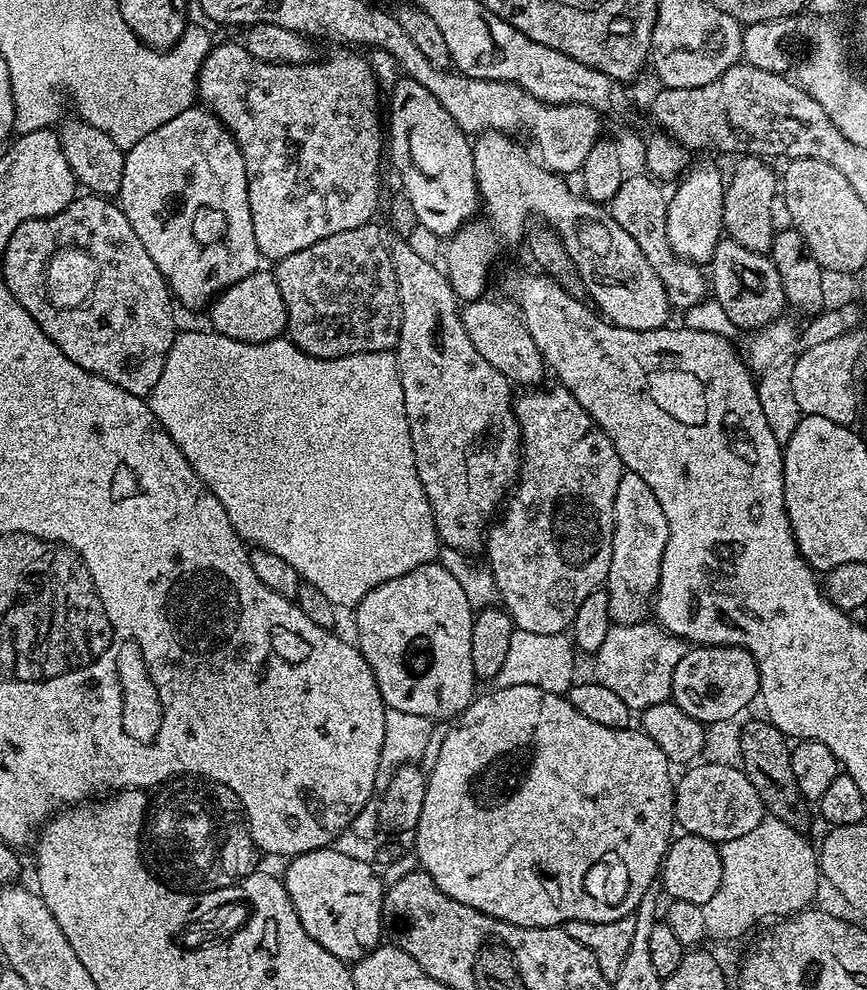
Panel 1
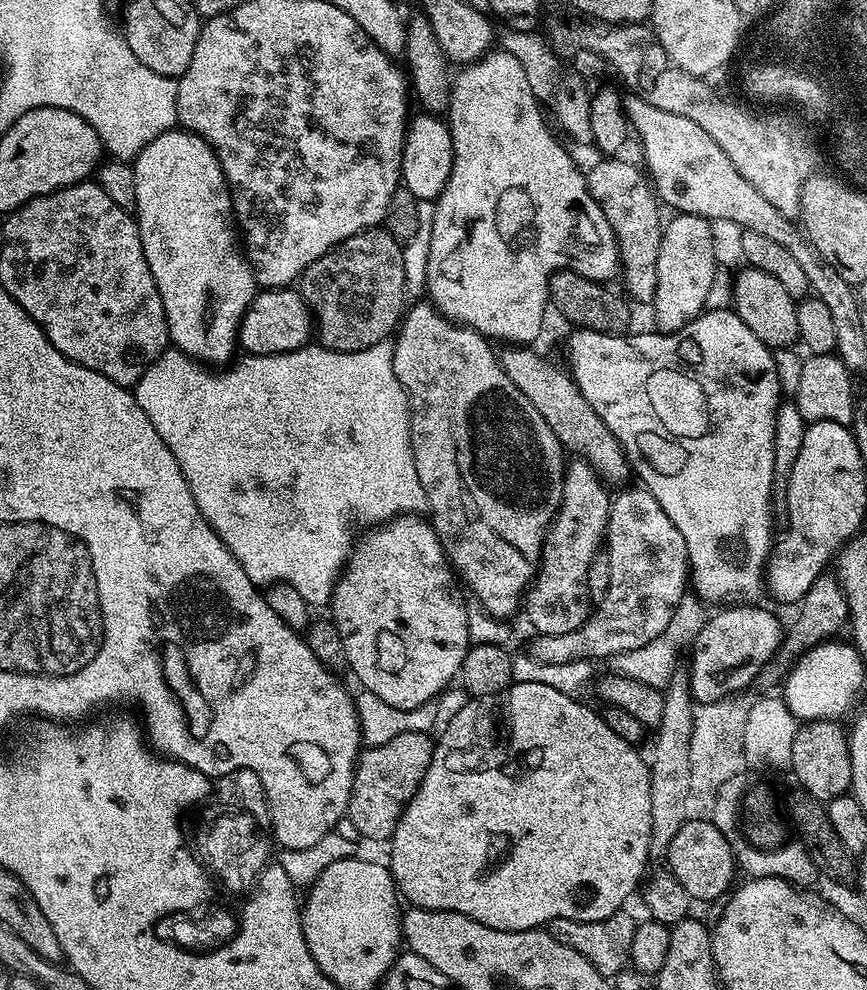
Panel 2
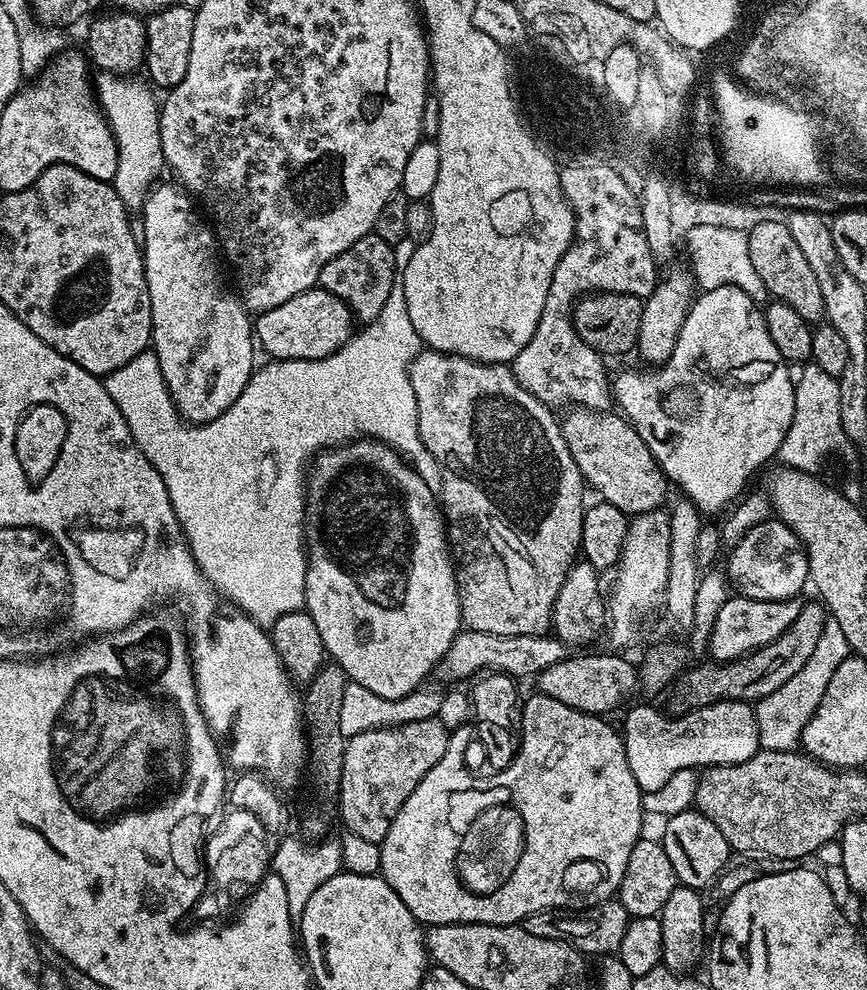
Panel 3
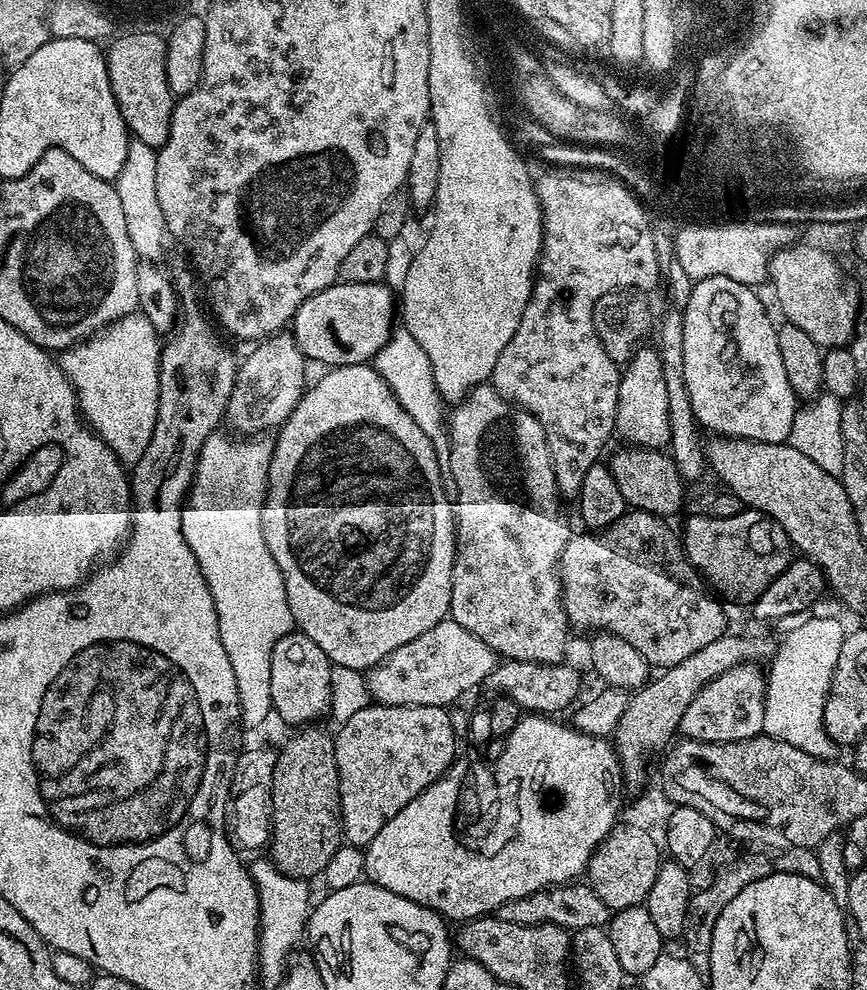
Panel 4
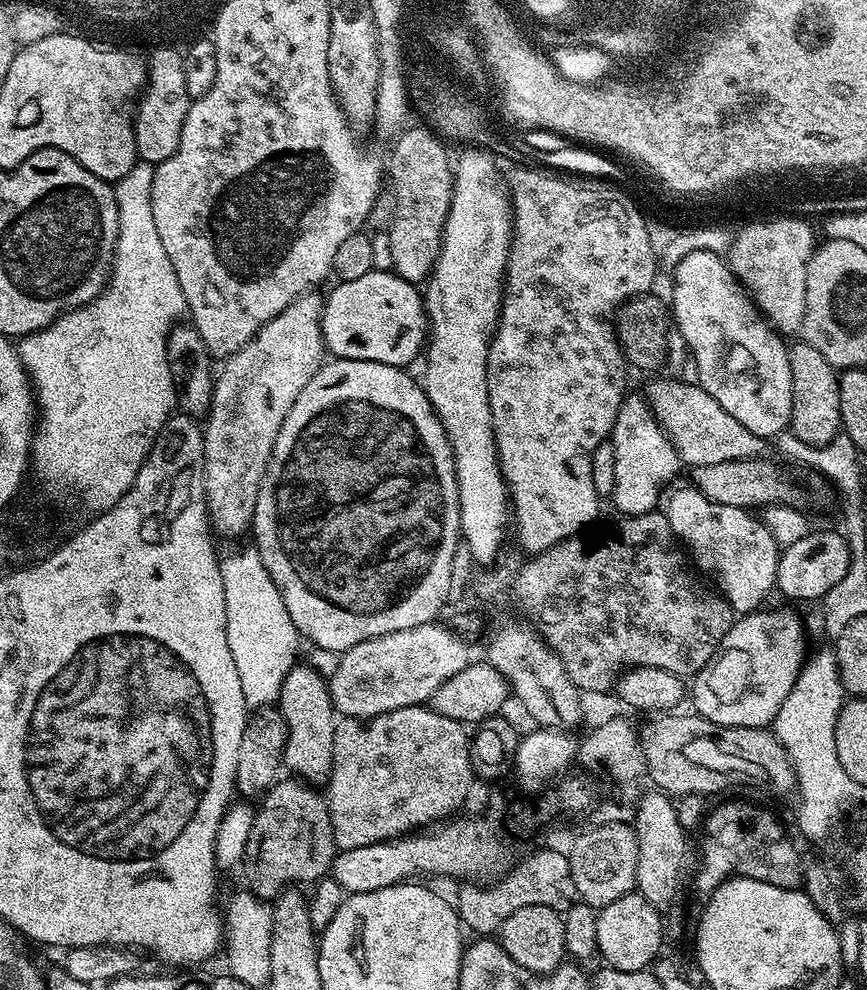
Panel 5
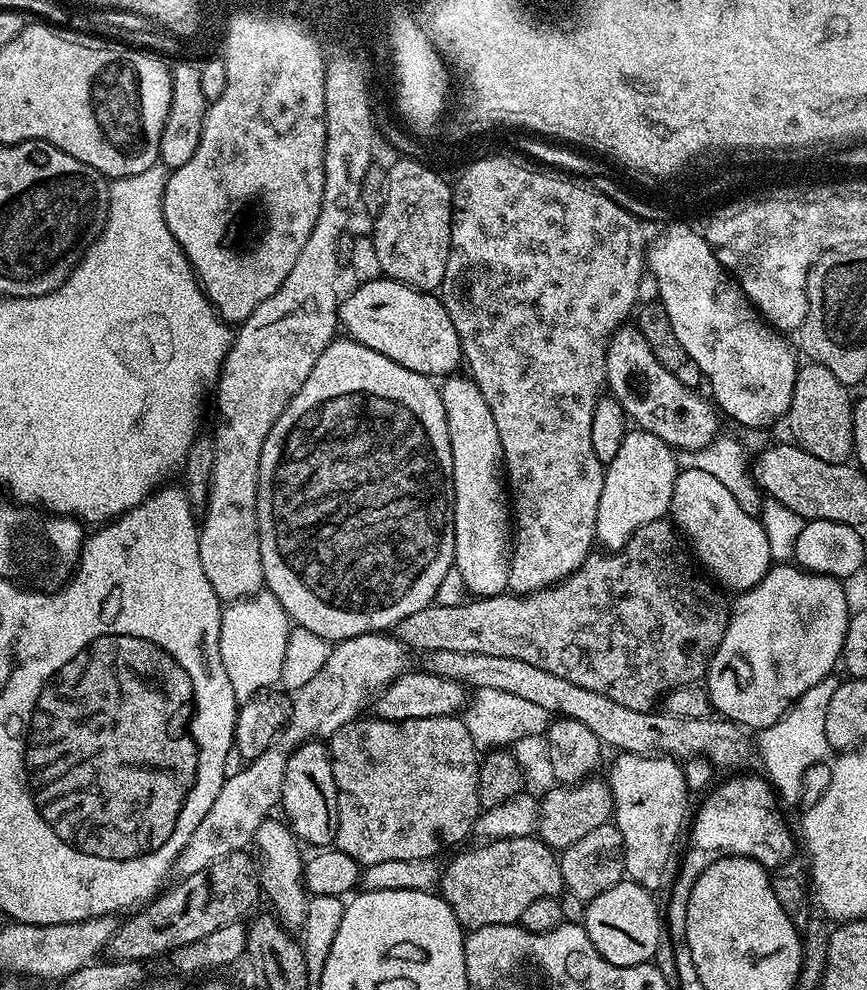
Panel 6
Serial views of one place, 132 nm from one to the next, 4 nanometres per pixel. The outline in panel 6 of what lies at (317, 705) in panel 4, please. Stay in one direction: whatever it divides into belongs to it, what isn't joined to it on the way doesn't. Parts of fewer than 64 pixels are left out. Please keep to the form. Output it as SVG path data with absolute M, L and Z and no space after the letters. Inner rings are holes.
M305 742L289 755L284 771L280 804L288 817L286 823L297 840L316 846L328 846L335 841L338 822L338 794L330 752L320 742Z

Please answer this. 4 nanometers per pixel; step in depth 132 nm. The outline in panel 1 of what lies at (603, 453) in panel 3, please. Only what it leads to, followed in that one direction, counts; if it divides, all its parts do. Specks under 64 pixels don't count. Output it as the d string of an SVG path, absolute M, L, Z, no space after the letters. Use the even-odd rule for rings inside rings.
M488 299L469 300L460 310L462 326L466 326L466 334L470 334L474 350L478 350L478 354L482 354L482 358L486 358L486 362L490 362L490 366L494 366L494 370L498 370L498 374L502 374L513 385L539 385L544 372L546 376L546 365L530 330L526 330L523 316L511 307L508 309L506 305Z

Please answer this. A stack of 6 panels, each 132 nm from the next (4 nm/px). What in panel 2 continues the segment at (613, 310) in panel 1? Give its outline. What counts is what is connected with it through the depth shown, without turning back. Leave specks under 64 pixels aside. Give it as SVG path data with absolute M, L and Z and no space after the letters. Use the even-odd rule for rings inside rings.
M492 50L489 51L488 55L483 56L480 60L475 60L473 64L465 64L455 73L454 79L452 81L452 97L450 98L450 106L448 107L446 113L446 123L450 134L452 135L452 173L450 178L446 182L446 186L442 190L442 194L436 197L434 201L434 207L436 207L436 213L432 216L432 233L428 236L428 265L424 268L424 276L428 279L428 296L427 299L431 303L435 304L437 310L441 315L447 316L449 320L455 320L457 324L462 324L466 328L473 328L475 332L480 332L482 335L488 337L489 341L496 342L496 340L504 340L505 345L512 346L528 346L540 336L540 327L544 324L544 311L549 311L550 301L548 299L548 278L556 272L561 272L564 268L569 268L572 272L577 272L582 274L587 280L595 280L597 282L612 282L612 280L621 275L622 265L620 263L620 247L616 245L616 235L614 230L610 226L610 222L606 218L606 214L600 208L600 203L595 200L590 194L588 189L588 181L586 179L585 173L583 171L579 172L576 169L576 164L572 161L572 156L559 144L558 141L552 137L552 132L548 129L548 124L544 121L544 116L542 113L542 105L539 100L536 100L534 94L531 93L530 85L526 82L525 71L522 70L522 65L518 62L518 59L514 58L513 54L505 52L503 50Z

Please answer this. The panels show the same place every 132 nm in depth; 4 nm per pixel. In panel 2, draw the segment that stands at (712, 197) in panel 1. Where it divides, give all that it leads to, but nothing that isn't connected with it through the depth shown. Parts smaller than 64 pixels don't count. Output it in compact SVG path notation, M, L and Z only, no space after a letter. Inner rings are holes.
M673 215L673 220L663 225L660 233L660 245L658 246L658 282L654 290L654 298L650 305L650 311L656 315L655 327L659 331L676 332L682 326L695 320L701 312L708 308L708 295L710 286L718 271L718 263L714 254L714 242L712 241L712 224L702 216Z

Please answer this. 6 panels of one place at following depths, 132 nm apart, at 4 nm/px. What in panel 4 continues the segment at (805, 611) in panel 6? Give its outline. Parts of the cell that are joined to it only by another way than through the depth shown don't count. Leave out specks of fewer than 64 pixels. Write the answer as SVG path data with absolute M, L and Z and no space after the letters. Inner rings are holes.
M755 663L739 664L712 680L690 702L679 731L689 740L738 742L761 735L764 730L764 685L766 676Z

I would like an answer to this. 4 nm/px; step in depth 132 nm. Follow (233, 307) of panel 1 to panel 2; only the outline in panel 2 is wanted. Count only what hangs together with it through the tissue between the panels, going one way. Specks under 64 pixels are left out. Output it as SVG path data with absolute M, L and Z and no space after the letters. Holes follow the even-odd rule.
M291 287L266 288L257 291L256 297L245 310L240 323L238 344L250 356L282 354L305 347L313 332L312 313L309 312L308 303L301 298L299 291L293 290Z

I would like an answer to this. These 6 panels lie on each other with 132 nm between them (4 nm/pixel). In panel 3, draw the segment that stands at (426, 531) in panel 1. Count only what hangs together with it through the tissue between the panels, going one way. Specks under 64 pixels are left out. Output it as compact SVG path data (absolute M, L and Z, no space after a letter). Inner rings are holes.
M399 278L390 286L378 318L367 321L361 328L364 329L361 332L359 329L339 350L321 360L272 360L267 362L268 364L262 365L261 368L259 365L246 382L240 397L233 402L231 409L204 424L186 422L181 416L170 398L168 387L162 378L162 370L158 366L158 358L154 355L136 356L130 362L126 362L126 366L114 370L106 378L110 398L114 398L114 402L120 405L122 414L128 419L128 429L138 450L142 450L142 454L152 463L154 470L158 470L158 474L162 475L171 508L175 512L185 543L191 548L197 566L203 570L204 576L211 582L214 589L261 626L270 626L282 614L301 611L304 608L304 586L306 584L306 566L308 565L304 535L306 465L313 454L319 453L329 446L339 445L341 442L351 442L357 438L375 438L380 443L387 444L389 448L395 448L401 456L409 461L417 462L416 460L427 461L429 459L422 438L418 434L418 402L414 398L414 386L410 382L408 373L409 364L416 357L417 352L421 351L422 341L420 335L414 330L413 324L410 323L410 313L406 310L406 294Z

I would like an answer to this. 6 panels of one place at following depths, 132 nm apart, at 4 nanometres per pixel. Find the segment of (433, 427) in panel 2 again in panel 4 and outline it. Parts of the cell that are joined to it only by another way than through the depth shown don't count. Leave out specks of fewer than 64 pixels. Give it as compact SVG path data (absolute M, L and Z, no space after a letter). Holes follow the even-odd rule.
M491 383L480 384L473 388L463 400L455 405L456 408L447 413L446 427L448 429L448 441L452 449L448 451L446 461L446 472L452 475L452 480L456 483L454 488L454 515L456 518L456 557L452 567L452 585L450 586L450 606L448 611L450 618L458 622L470 634L482 638L486 646L490 646L497 657L504 660L521 660L522 662L534 662L538 664L562 664L565 663L568 652L568 632L570 625L568 615L564 609L564 598L560 591L560 577L558 569L560 567L560 555L566 546L566 542L574 535L574 528L568 525L566 517L560 513L560 500L562 493L556 485L556 471L552 465L552 455L550 446L546 438L546 430L542 430L542 422L534 418L524 408L510 403L506 397L493 388Z

